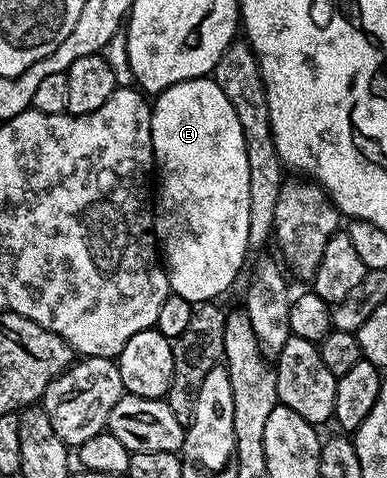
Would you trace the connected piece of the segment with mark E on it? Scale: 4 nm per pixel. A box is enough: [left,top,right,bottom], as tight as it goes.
[150,78,248,304]

